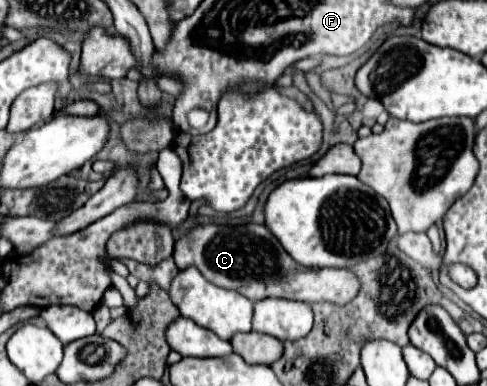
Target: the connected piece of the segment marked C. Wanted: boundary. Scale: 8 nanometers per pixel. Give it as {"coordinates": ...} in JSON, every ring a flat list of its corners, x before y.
{"coordinates":[[259,224,199,226,175,242,173,258,179,270,195,266,215,286,239,292,251,302,265,298,285,298,307,304,329,302,335,306,345,306,361,290,361,280,347,268,305,268,297,264,281,246,281,242,273,238,273,232]]}

